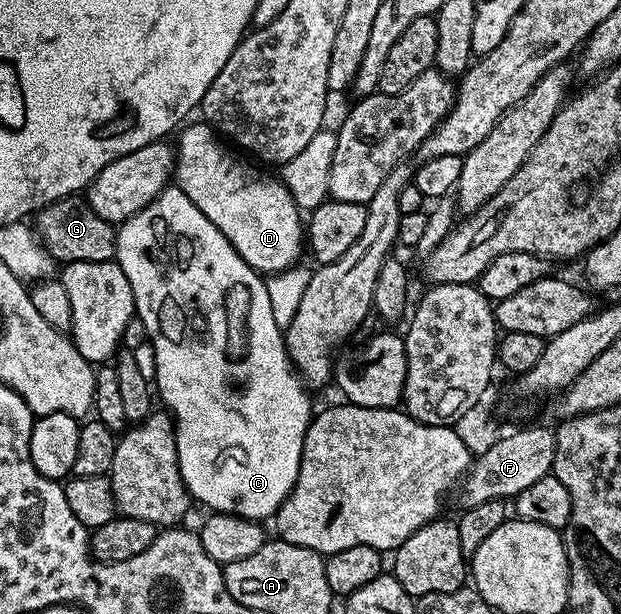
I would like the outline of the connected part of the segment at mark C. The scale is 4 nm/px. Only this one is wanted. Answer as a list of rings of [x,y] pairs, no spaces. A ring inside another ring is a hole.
[[[177,187],[164,189],[161,195],[157,195],[157,199],[153,199],[153,203],[149,203],[149,207],[137,211],[137,215],[118,226],[115,261],[121,271],[125,271],[125,279],[129,279],[129,287],[135,300],[135,317],[143,324],[143,329],[151,340],[148,341],[149,348],[155,356],[153,385],[157,390],[158,400],[167,404],[166,412],[173,418],[179,474],[187,492],[191,494],[192,502],[199,504],[200,501],[207,511],[232,513],[238,517],[247,517],[250,521],[262,522],[263,517],[274,518],[283,505],[283,500],[291,494],[297,483],[305,435],[313,420],[313,408],[311,409],[312,394],[287,354],[284,330],[279,329],[277,319],[273,319],[273,303],[269,299],[266,280],[251,269],[245,259],[241,259],[229,239],[225,239],[225,235],[221,235],[221,231],[217,231],[217,227],[209,223],[209,219],[205,219],[197,203],[193,203],[193,199],[189,199],[189,195],[185,195],[185,191]]]

